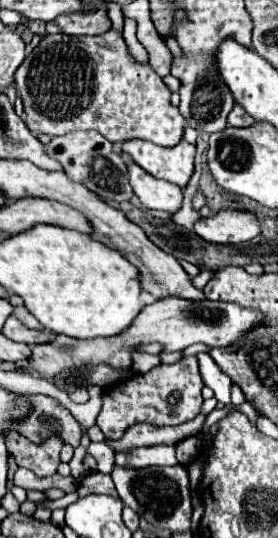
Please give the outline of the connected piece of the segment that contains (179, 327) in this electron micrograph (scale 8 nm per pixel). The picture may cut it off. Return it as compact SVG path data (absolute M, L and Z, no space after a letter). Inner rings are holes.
M170 296L170 298L162 298L162 300L156 300L154 304L144 306L140 310L140 314L136 316L136 320L128 326L128 330L124 330L118 336L80 340L80 338L64 336L64 334L54 334L54 340L50 340L46 344L30 346L32 356L28 358L26 366L22 366L16 372L40 376L40 378L56 384L60 390L72 392L74 382L68 382L62 378L62 374L66 370L84 368L84 366L98 366L98 364L106 364L114 370L124 370L124 368L132 366L132 354L152 342L160 344L164 348L164 352L178 352L178 350L184 350L186 346L196 344L196 342L202 342L210 348L212 346L226 346L226 344L234 344L234 340L238 340L238 336L242 336L242 332L248 332L254 324L260 324L260 322L262 322L260 312L240 308L236 304L212 302L212 300L184 300L184 298Z

